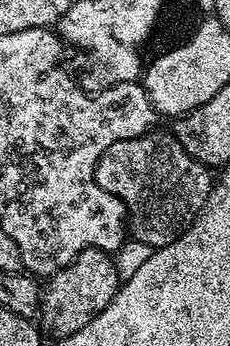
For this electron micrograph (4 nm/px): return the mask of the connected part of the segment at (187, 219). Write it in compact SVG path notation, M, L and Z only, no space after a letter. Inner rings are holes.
M161 129L147 131L140 137L121 139L116 145L108 145L108 149L100 157L94 170L96 181L100 189L112 193L122 202L123 208L128 212L128 231L134 235L139 244L144 247L166 247L176 237L180 237L186 227L200 213L204 201L208 201L212 186L212 171L205 163L198 163L180 145L180 141L173 134L166 135Z

